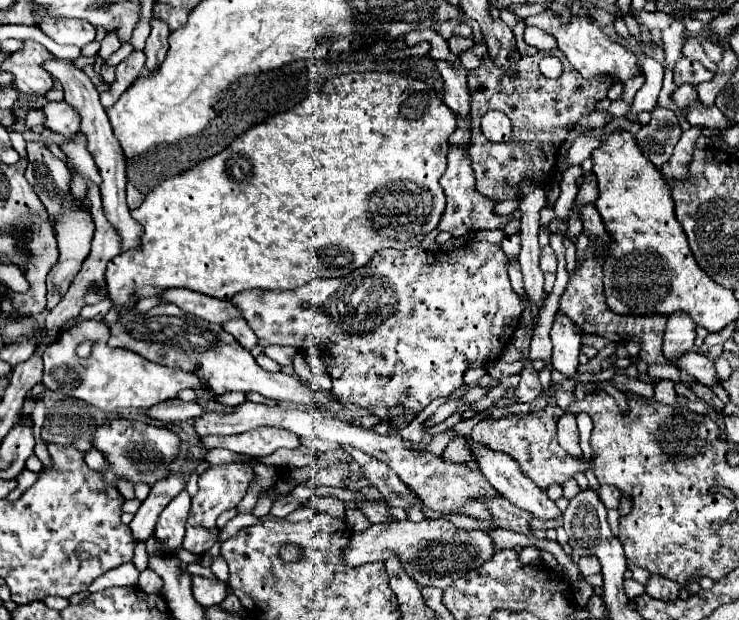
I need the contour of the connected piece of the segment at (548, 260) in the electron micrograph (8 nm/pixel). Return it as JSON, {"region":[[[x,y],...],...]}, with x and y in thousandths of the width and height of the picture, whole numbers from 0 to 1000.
{"region":[[[736,397],[733,410],[731,410],[731,429],[733,429],[733,435],[736,439],[752,439],[752,426],[755,426],[755,419],[752,419],[750,403],[744,397]]]}

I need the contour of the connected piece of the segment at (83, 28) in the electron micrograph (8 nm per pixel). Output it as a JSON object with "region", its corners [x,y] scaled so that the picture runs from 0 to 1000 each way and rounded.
{"region":[[[57,6],[46,10],[49,23],[54,23],[51,42],[57,52],[62,52],[78,71],[100,71],[100,74],[111,77],[127,65],[130,48],[122,35],[108,32],[108,29],[73,29],[60,13],[65,13],[65,10],[57,10]]]}

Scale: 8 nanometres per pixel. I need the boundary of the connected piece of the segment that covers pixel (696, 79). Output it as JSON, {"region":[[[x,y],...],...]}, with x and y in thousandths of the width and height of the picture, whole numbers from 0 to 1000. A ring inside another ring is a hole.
{"region":[[[923,94],[911,111],[912,135],[947,135],[955,132],[955,126],[963,126],[963,116],[955,113],[947,100],[936,100],[931,94]]]}

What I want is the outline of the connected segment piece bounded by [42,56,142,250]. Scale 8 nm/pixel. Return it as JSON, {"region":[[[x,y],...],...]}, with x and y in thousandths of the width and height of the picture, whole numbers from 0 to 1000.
{"region":[[[70,90],[68,97],[62,97],[57,103],[57,110],[65,113],[73,126],[81,129],[81,135],[87,142],[87,161],[95,171],[100,171],[100,177],[106,177],[106,184],[111,187],[108,213],[116,216],[116,223],[119,223],[119,242],[127,252],[127,258],[130,258],[130,265],[135,271],[135,284],[138,284],[135,310],[138,310],[141,345],[149,355],[149,361],[154,361],[154,368],[162,374],[162,381],[165,381],[165,403],[173,403],[173,400],[179,400],[179,397],[187,394],[187,384],[192,381],[192,368],[187,365],[187,358],[181,358],[181,352],[176,348],[173,329],[171,329],[171,284],[168,284],[168,277],[171,277],[171,258],[168,258],[165,239],[160,235],[160,226],[152,216],[152,203],[149,203],[149,194],[143,187],[143,177],[141,177],[141,171],[133,161],[133,145],[124,135],[124,129],[114,119],[114,113],[103,110],[97,97]]]}

